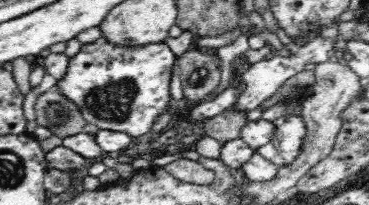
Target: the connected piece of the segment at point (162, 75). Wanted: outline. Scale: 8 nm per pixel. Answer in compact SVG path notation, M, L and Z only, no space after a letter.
M101 36L93 43L83 44L81 50L69 58L67 71L56 86L77 104L89 124L127 134L137 141L151 131L157 116L169 108L169 86L176 60L176 54L165 42L115 46Z

